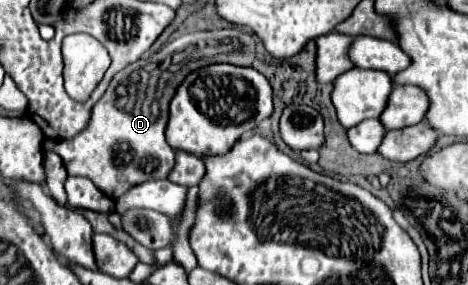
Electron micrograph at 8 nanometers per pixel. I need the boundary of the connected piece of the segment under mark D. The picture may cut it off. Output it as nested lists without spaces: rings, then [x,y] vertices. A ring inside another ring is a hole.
[[[237,26],[215,32],[193,32],[163,46],[157,56],[139,60],[123,68],[101,100],[93,106],[89,124],[71,140],[55,144],[69,176],[89,178],[109,198],[119,198],[129,186],[151,178],[167,178],[175,164],[175,150],[165,142],[165,122],[169,118],[169,98],[183,82],[185,74],[213,62],[251,66],[255,58],[255,40],[247,30]]]

